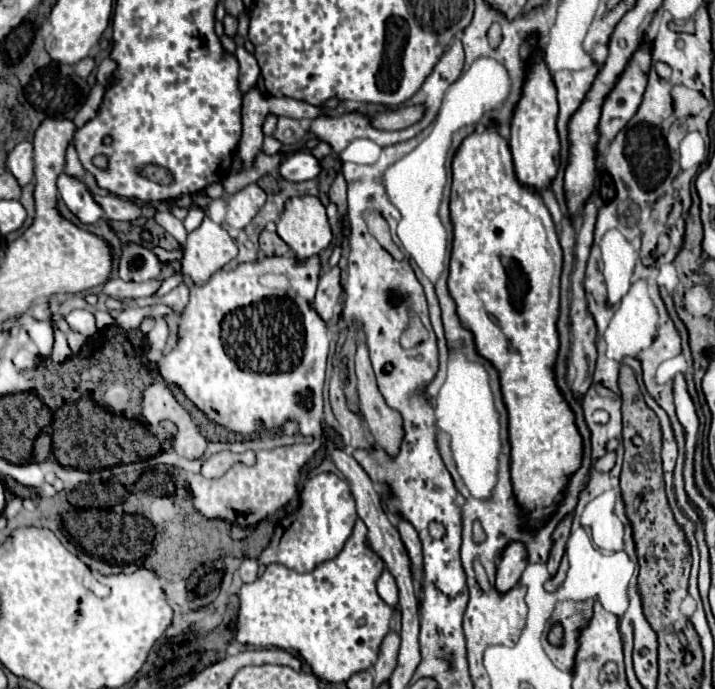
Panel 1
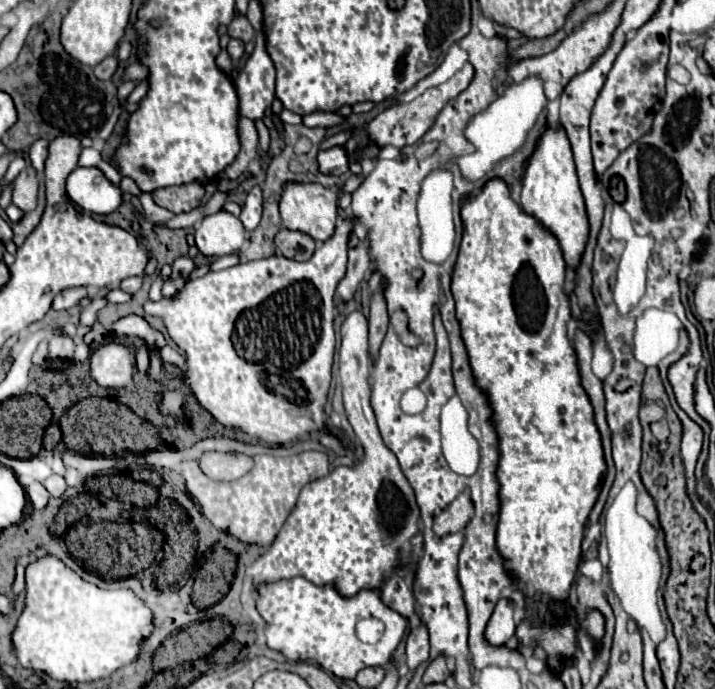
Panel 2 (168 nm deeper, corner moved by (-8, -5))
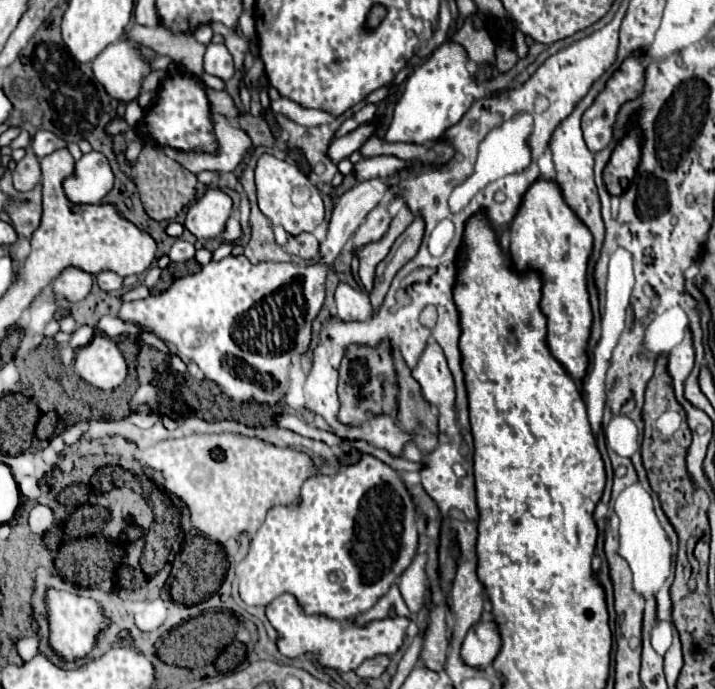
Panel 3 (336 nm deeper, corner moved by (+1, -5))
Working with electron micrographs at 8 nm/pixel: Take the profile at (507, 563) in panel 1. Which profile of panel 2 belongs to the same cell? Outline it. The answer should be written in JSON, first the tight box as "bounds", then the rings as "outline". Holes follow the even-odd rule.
{"bounds":[486,599,516,645],"outline":[[[500,599],[496,603],[496,609],[488,621],[488,627],[486,627],[486,639],[488,643],[492,645],[504,645],[508,643],[514,633],[516,633],[516,625],[514,625],[514,605],[512,605],[512,599]]]}

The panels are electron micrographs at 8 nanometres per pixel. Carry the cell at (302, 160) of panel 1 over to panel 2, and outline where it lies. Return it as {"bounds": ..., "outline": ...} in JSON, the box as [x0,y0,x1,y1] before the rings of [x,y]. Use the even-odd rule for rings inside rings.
{"bounds":[318,147,348,175],"outline":[[[342,147],[318,151],[318,171],[324,175],[342,175],[348,171],[348,155]]]}

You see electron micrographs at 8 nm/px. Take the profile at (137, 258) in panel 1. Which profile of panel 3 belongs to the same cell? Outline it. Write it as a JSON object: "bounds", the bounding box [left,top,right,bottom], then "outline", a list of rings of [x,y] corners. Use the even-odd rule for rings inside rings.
{"bounds":[97,271,123,291],"outline":[[[101,271],[101,275],[97,275],[97,283],[103,291],[117,291],[123,287],[123,279],[113,271]]]}

